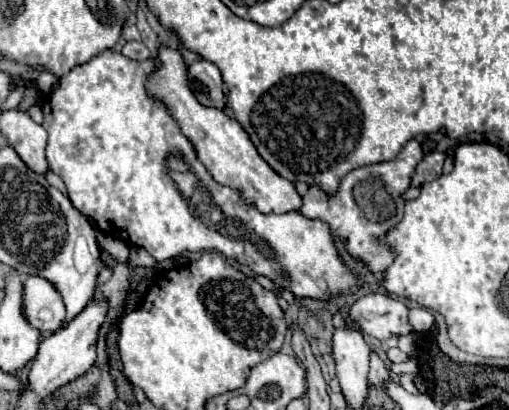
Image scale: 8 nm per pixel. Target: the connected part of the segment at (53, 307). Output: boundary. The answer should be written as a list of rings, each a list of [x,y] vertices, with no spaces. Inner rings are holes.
[[[27,276],[23,282],[23,316],[27,322],[41,332],[41,340],[45,338],[47,332],[57,332],[59,328],[65,326],[65,304],[55,290],[55,286],[39,276]]]

